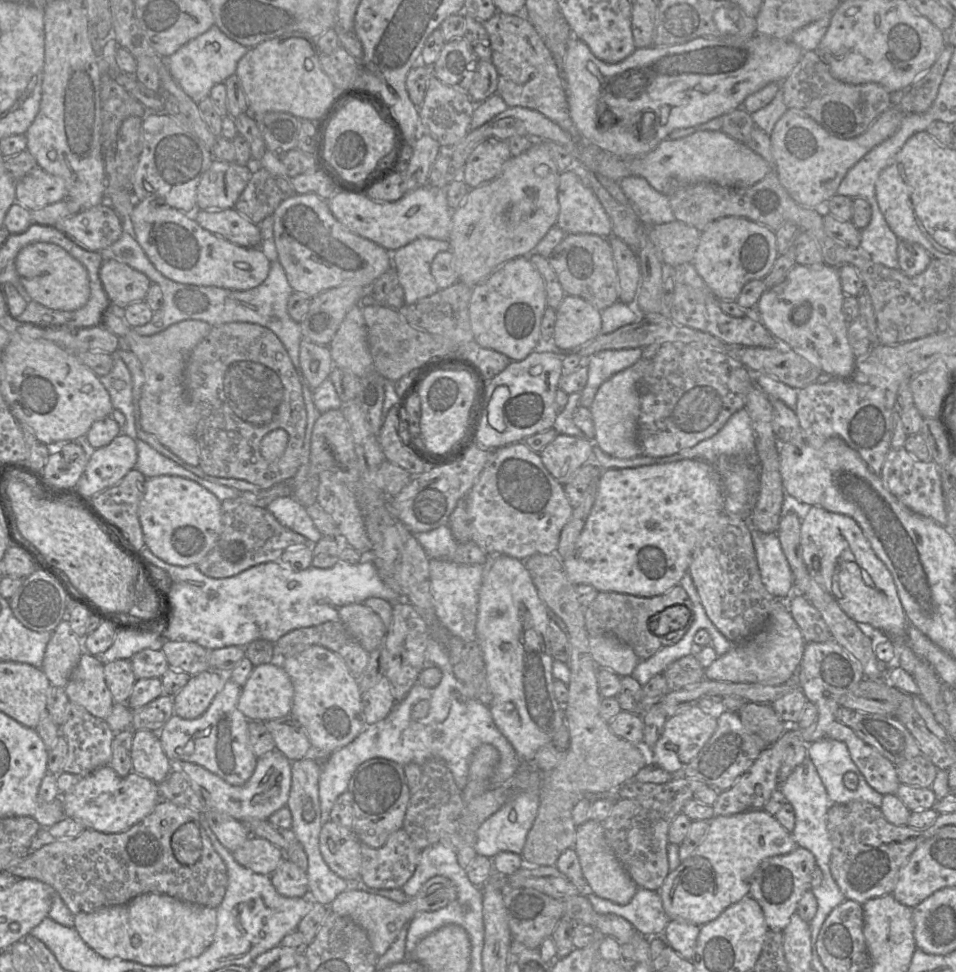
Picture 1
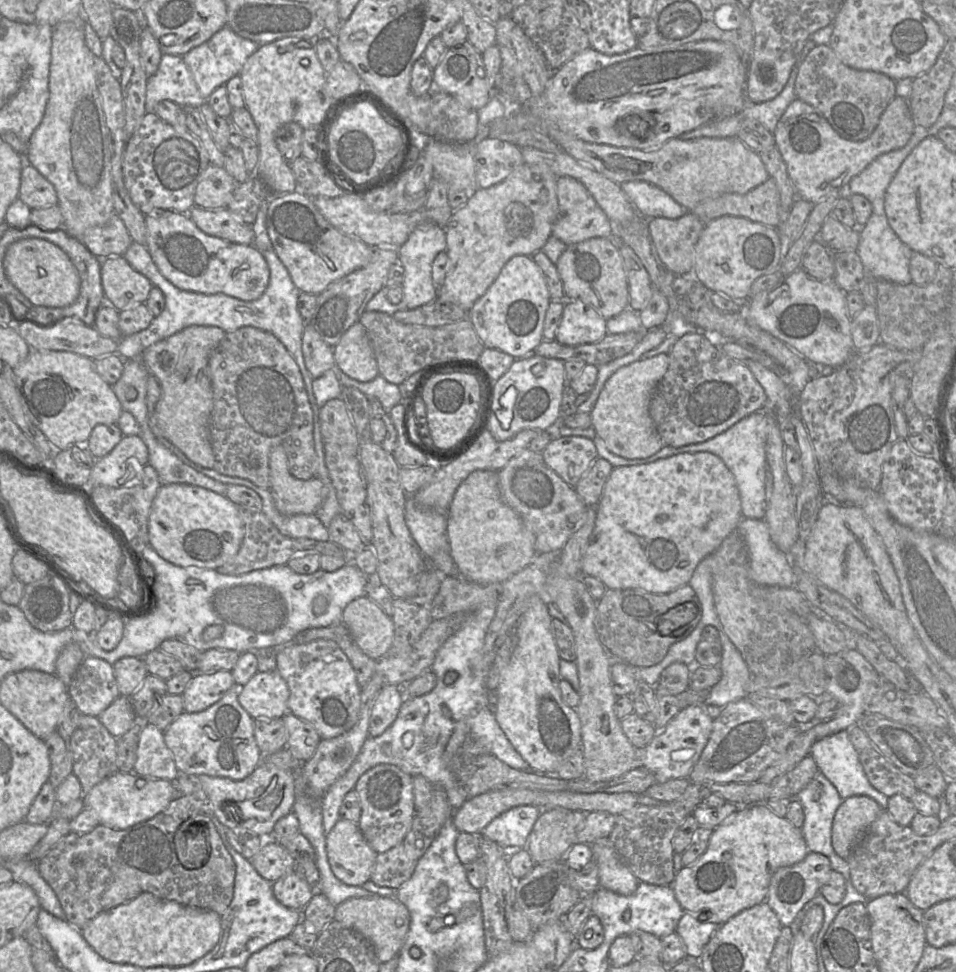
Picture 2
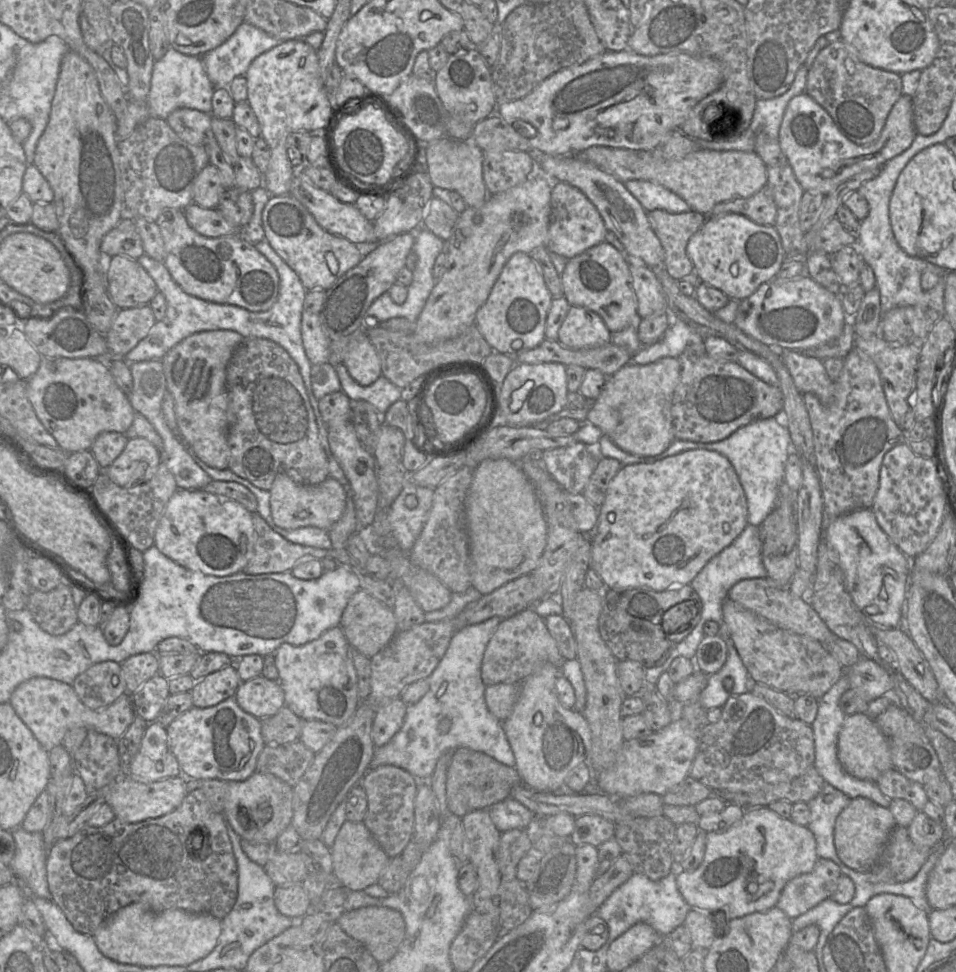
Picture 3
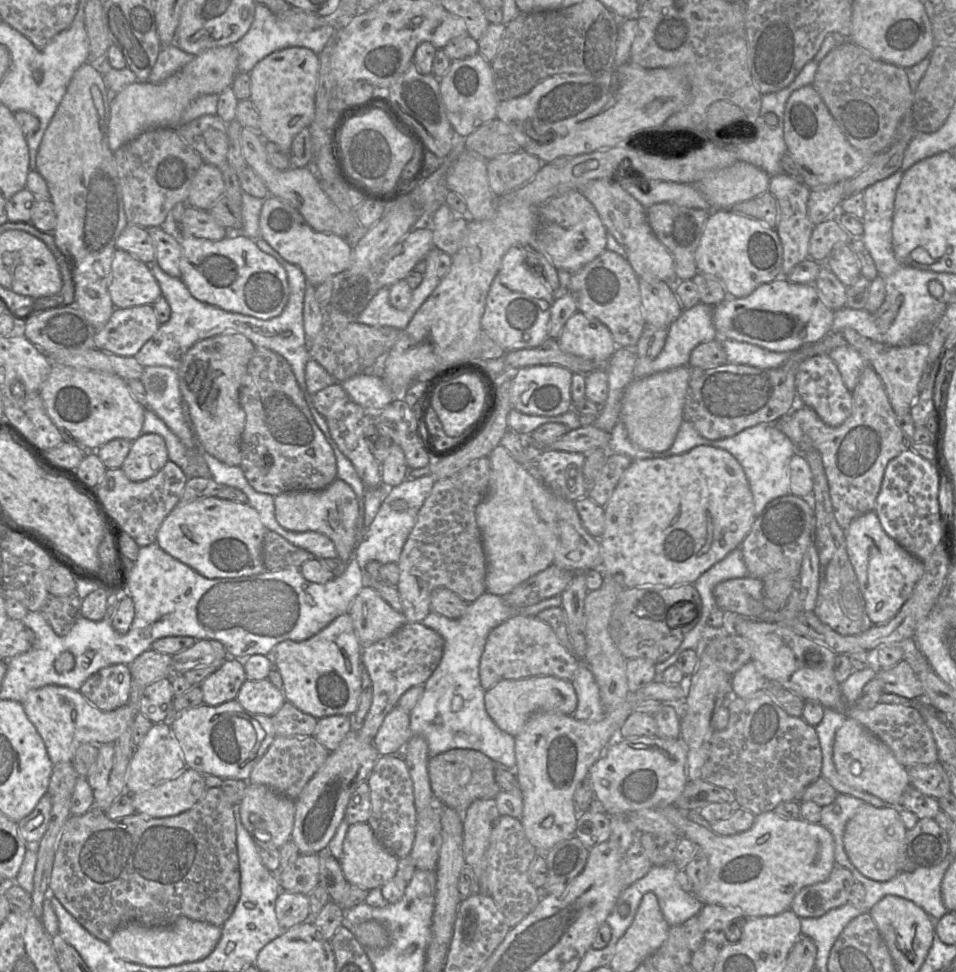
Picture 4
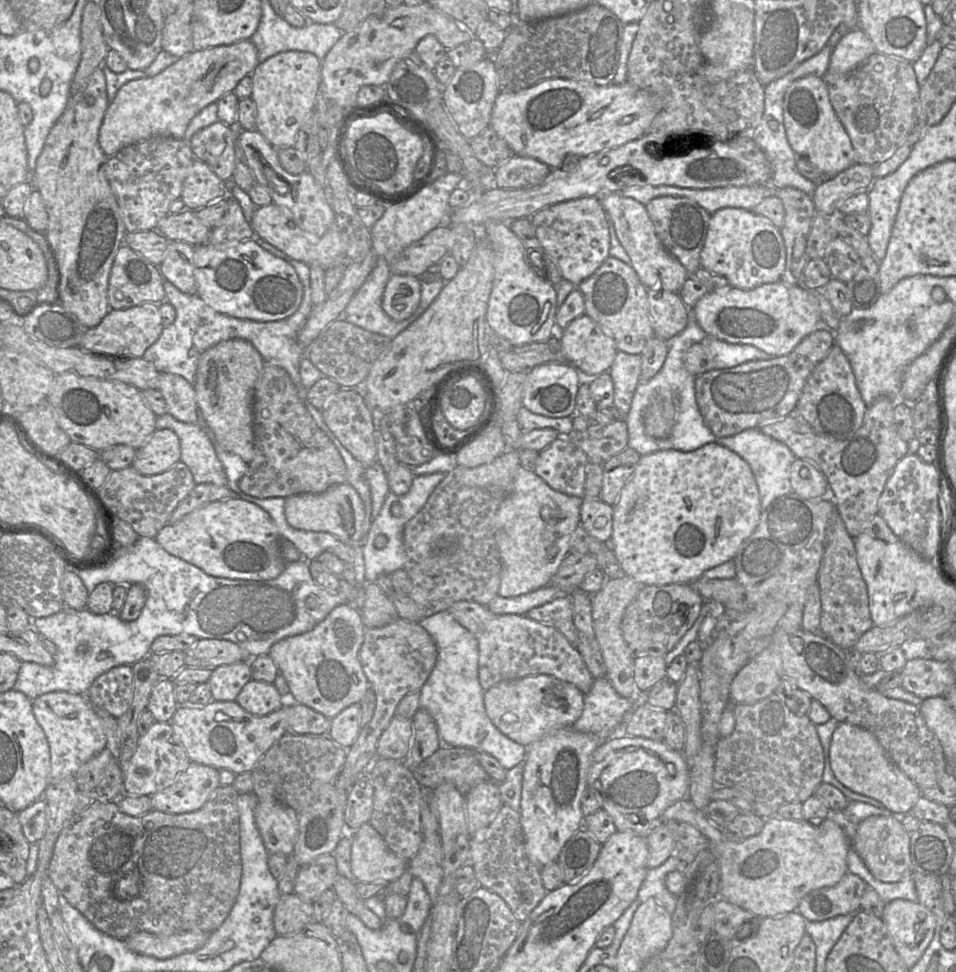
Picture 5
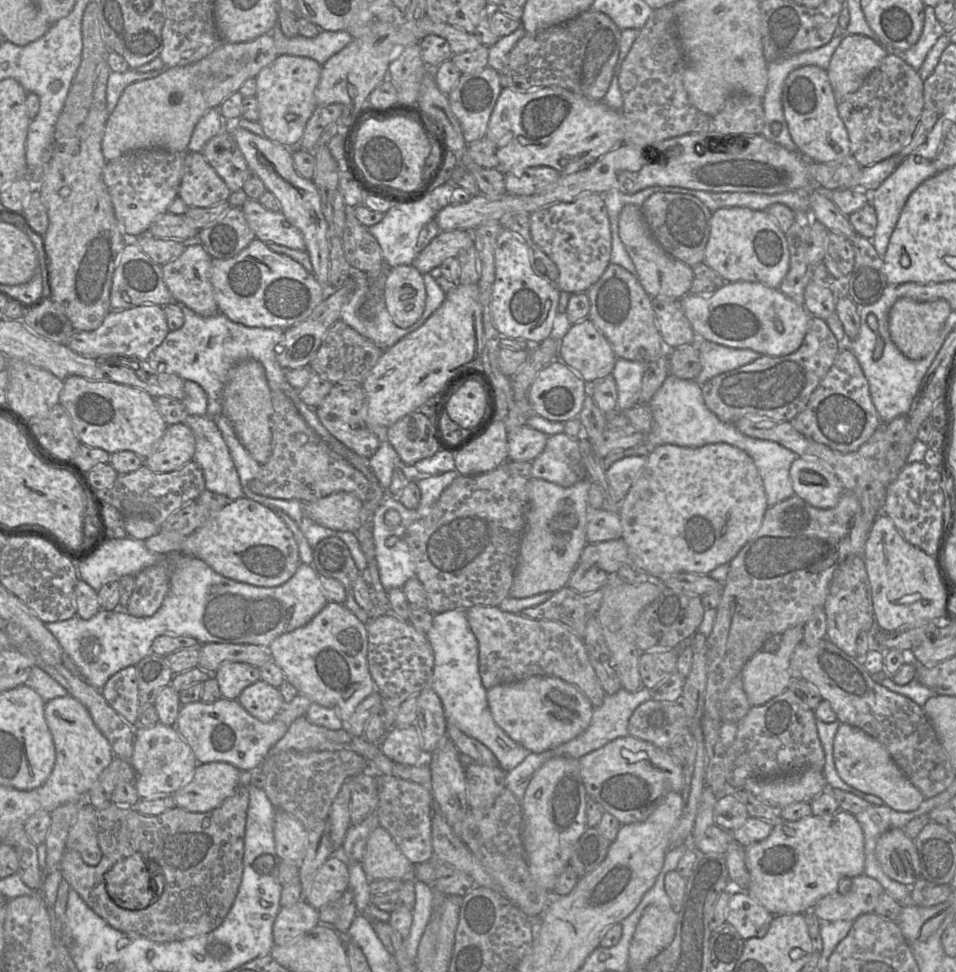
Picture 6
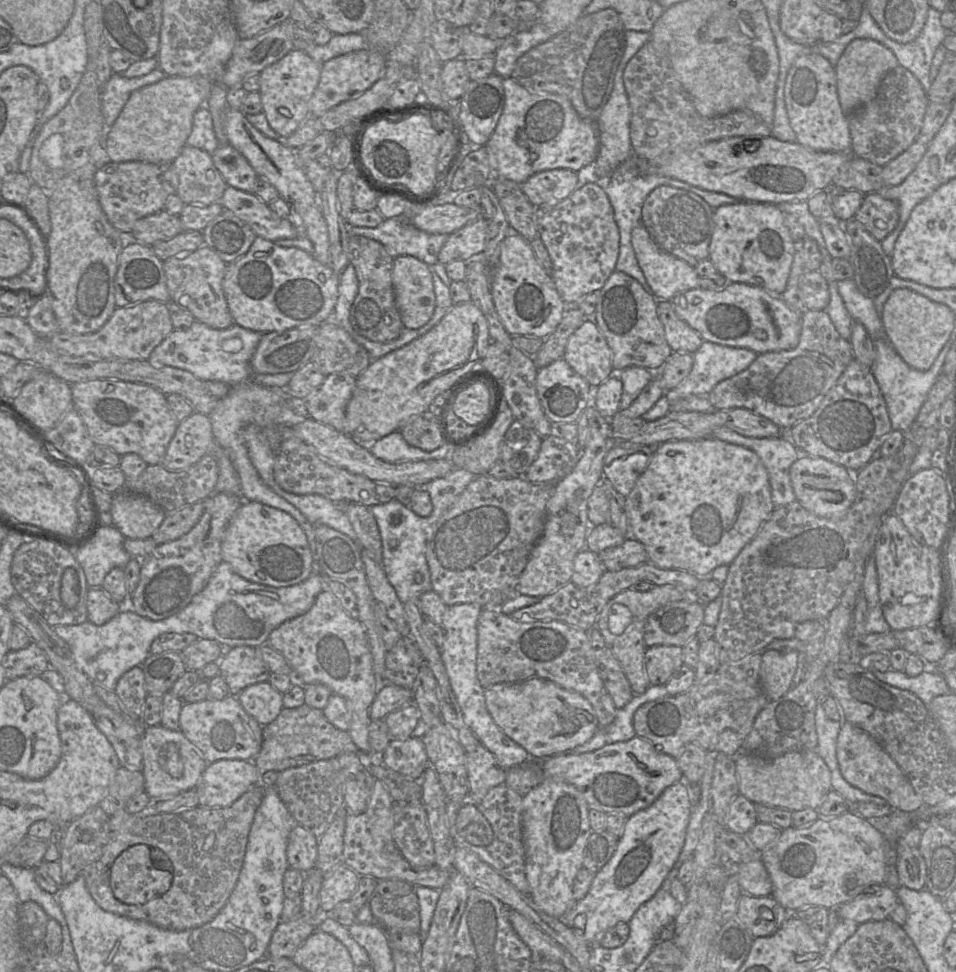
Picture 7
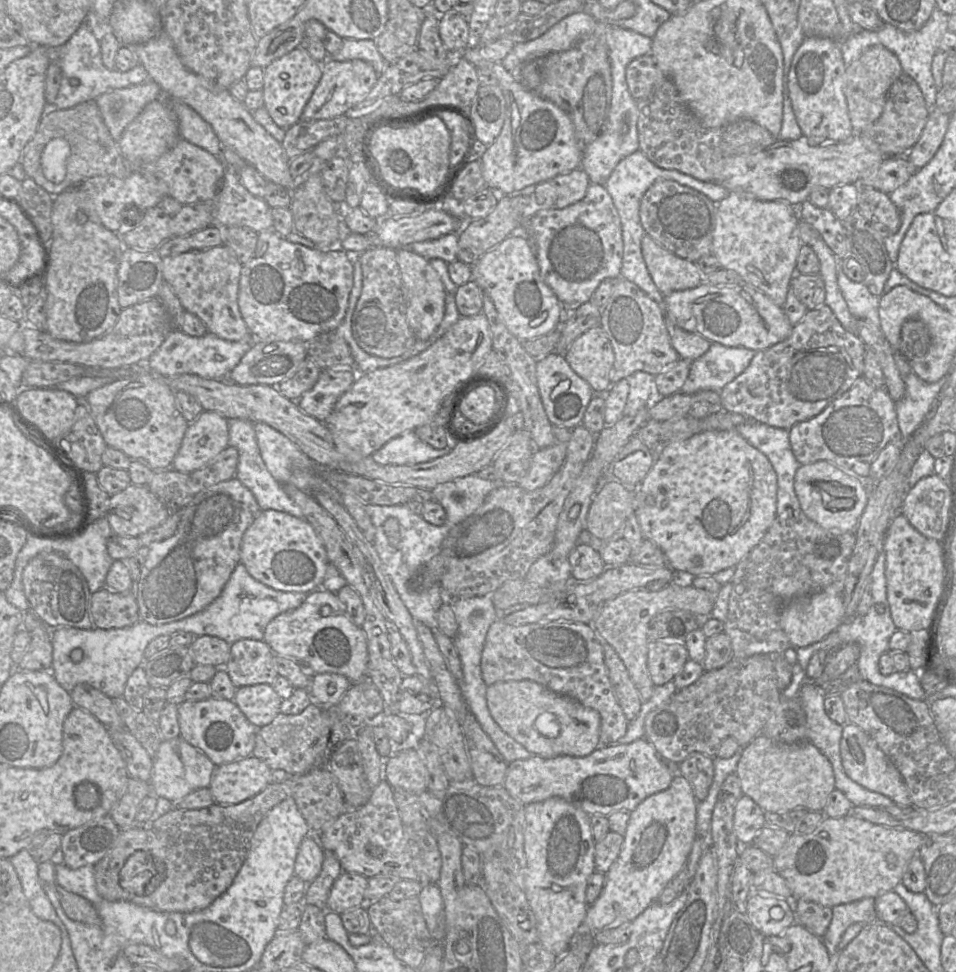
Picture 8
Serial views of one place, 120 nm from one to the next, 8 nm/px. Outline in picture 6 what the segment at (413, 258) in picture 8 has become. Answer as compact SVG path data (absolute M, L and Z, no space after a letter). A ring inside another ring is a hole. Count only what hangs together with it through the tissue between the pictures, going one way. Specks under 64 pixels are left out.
M413 265L386 268L384 301L395 325L410 327L420 319L425 309L423 275Z

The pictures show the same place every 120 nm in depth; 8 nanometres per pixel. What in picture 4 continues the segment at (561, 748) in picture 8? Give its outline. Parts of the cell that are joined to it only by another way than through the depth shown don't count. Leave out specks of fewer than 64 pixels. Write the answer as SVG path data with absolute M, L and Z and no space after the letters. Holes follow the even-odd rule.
M555 676L501 680L486 690L484 699L486 710L495 724L513 737L521 732L532 714L554 712L574 715L578 704L576 690L572 682Z

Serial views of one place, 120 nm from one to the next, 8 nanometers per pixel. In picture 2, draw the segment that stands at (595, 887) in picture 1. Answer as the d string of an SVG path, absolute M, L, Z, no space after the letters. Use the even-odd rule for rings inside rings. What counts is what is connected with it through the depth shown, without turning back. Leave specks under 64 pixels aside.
M600 838L591 844L593 860L598 866L599 888L629 896L635 893L639 880L620 860L609 838Z

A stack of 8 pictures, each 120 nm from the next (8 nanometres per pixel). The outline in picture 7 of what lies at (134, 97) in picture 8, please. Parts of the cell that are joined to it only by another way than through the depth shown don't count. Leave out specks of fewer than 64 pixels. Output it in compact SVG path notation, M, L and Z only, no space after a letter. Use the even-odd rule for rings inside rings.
M158 67L144 76L135 78L125 78L113 73L101 92L102 113L107 128L114 124L133 91L159 82L165 76Z

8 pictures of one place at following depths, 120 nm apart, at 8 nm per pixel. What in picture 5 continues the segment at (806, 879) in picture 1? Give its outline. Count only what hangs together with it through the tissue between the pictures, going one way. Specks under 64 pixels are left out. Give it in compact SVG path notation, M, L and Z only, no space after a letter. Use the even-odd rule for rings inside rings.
M847 872L834 886L807 893L796 911L809 921L823 921L839 915L855 914L860 910L861 897L867 887L870 886L858 875Z

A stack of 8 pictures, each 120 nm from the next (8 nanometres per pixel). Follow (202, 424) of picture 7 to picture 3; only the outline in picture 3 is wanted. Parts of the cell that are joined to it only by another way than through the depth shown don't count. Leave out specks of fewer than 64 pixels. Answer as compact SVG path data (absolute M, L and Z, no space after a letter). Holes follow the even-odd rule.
M131 438L113 463L103 468L109 478L121 487L148 481L161 463L161 452L145 438Z

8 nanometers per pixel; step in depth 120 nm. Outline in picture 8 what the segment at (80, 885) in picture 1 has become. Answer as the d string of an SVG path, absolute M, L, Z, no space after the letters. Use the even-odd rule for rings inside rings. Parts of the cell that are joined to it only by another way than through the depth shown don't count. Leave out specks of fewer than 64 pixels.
M289 776L279 783L268 784L260 793L238 804L213 804L206 808L181 810L173 808L155 821L136 824L119 830L119 835L106 855L94 865L98 894L107 901L128 901L157 912L193 913L204 910L222 895L233 883L249 851L251 838L263 817L275 805L292 796L295 777ZM136 851L149 853L161 860L166 867L163 882L148 895L137 896L124 890L119 884L119 872L125 861Z

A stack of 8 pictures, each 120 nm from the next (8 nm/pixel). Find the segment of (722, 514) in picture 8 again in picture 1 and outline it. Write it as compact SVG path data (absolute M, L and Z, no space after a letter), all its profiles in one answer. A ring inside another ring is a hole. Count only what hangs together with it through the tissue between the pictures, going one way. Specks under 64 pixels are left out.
M682 459L675 462L652 464L629 468L602 469L598 479L597 495L585 525L575 543L572 553L562 560L568 579L575 585L589 584L598 592L612 591L636 596L652 597L663 594L678 585L688 572L694 548L700 542L706 526L724 512L724 489L716 468L699 459Z

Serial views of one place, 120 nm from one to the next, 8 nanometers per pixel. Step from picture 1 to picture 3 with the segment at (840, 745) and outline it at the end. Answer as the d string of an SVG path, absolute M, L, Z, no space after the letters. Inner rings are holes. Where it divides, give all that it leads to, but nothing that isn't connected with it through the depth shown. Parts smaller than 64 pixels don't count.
M844 673L828 692L819 700L818 711L815 720L810 726L813 729L815 759L814 767L818 774L830 785L843 792L850 799L864 797L872 800L876 804L888 808L891 799L886 797L877 787L875 782L861 780L849 775L841 766L837 756L837 743L839 732L846 719L846 714L840 707L841 696L850 689L850 683L847 675Z

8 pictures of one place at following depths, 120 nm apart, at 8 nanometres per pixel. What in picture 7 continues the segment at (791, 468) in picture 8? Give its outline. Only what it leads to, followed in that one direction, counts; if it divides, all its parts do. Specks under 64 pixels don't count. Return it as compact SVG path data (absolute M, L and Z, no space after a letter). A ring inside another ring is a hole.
M719 428L712 434L712 438L746 447L760 457L769 475L774 508L796 501L790 467L802 453L788 437L787 431L784 432L779 437L751 438L727 428Z

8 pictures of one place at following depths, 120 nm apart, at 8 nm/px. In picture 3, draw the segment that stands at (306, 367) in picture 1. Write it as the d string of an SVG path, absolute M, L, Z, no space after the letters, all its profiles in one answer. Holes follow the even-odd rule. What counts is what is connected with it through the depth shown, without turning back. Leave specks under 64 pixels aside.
M303 309L301 335L304 350L311 364L328 362L330 340L324 333L318 314Z

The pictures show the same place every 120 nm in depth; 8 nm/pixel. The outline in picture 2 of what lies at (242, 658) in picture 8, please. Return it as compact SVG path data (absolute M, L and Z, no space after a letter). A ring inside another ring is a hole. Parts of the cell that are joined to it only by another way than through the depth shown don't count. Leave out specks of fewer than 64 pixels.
M232 671L193 673L193 678L182 693L184 711L197 713L218 702L236 685Z

